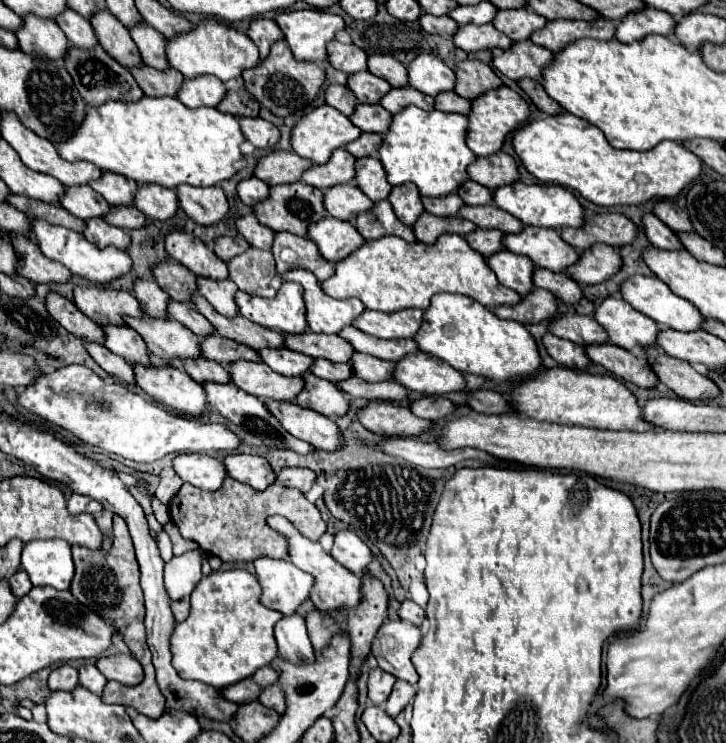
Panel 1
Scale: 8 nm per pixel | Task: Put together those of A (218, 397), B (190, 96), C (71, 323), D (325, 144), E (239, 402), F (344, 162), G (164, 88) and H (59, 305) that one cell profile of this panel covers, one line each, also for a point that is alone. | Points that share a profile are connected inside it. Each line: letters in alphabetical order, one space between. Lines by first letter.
A E
B
C H
D
F
G

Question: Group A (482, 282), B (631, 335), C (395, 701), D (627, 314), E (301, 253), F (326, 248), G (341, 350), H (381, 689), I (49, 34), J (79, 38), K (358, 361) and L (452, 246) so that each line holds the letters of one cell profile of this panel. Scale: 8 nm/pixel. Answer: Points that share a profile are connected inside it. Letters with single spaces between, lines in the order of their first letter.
A L
B D
C
E
F
G
H
I
J
K

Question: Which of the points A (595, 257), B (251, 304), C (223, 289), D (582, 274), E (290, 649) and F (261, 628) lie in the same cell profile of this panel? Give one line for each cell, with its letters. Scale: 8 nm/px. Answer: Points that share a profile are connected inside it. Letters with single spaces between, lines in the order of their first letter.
A D
B
C
E
F

